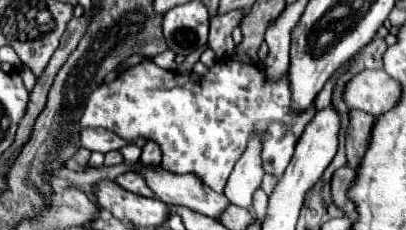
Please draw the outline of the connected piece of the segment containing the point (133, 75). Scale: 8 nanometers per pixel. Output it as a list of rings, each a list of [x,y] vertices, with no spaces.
[[[219,59],[205,75],[197,77],[191,75],[179,75],[177,71],[161,69],[153,63],[147,65],[135,65],[115,81],[101,85],[95,89],[83,109],[81,127],[105,127],[113,133],[117,133],[127,143],[133,143],[139,137],[153,139],[161,145],[163,161],[161,165],[173,173],[195,173],[203,179],[205,185],[209,185],[213,191],[223,193],[225,181],[231,175],[233,165],[243,155],[247,137],[253,131],[259,131],[263,135],[263,169],[271,175],[281,175],[285,167],[291,161],[295,143],[303,131],[303,127],[309,123],[309,119],[315,115],[316,109],[307,109],[301,115],[295,115],[291,111],[289,101],[289,81],[287,75],[281,81],[265,83],[263,75],[255,65],[245,65],[235,59]]]

